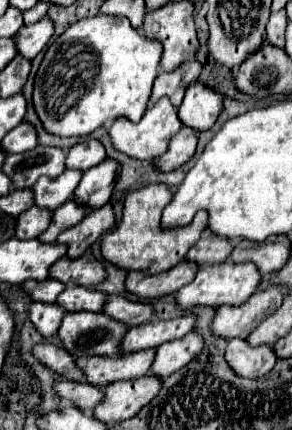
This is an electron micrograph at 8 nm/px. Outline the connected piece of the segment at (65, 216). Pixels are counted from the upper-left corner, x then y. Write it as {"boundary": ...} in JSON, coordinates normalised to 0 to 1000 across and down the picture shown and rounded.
{"boundary":[[[250,465],[223,470],[223,479],[209,479],[209,484],[195,484],[195,488],[182,493],[161,535],[154,535],[147,544],[134,544],[140,563],[154,563],[154,567],[182,563],[216,535],[229,535],[229,530],[257,526],[264,516],[277,516],[277,507],[284,507],[291,498],[298,498],[298,488],[277,484],[277,479],[264,479]]]}

